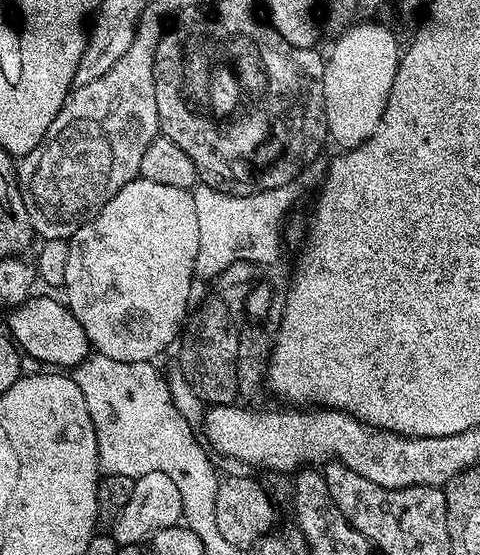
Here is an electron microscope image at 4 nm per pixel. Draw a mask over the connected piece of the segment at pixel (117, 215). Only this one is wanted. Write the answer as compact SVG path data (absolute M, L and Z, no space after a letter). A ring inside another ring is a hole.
M137 177L122 185L104 208L67 240L70 257L62 295L99 354L114 357L114 361L152 361L179 340L190 315L188 298L196 274L198 220L194 199L189 189L174 189L174 185L158 185L158 181Z

